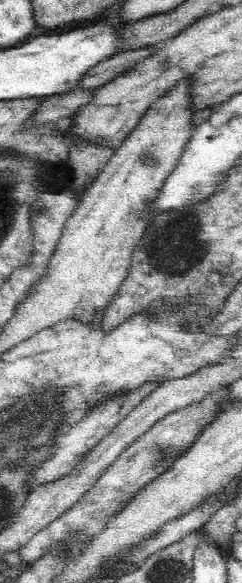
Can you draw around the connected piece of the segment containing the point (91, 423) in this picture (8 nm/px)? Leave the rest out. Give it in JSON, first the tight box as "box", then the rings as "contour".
{"box":[27,381,158,492],"contour":[[[156,381],[154,383],[148,383],[142,388],[138,388],[136,392],[128,394],[128,396],[118,396],[118,398],[112,398],[100,406],[96,406],[92,412],[88,412],[76,426],[72,426],[62,438],[56,440],[56,448],[44,458],[40,460],[34,469],[28,474],[29,480],[27,481],[27,490],[32,492],[38,486],[44,486],[44,484],[50,484],[54,480],[60,480],[61,476],[68,474],[71,468],[78,462],[81,461],[85,454],[88,454],[92,450],[92,447],[102,440],[106,435],[108,435],[116,426],[120,420],[124,420],[128,414],[140,404],[140,401],[144,400],[148,394],[151,394],[156,390],[158,385]]]}

